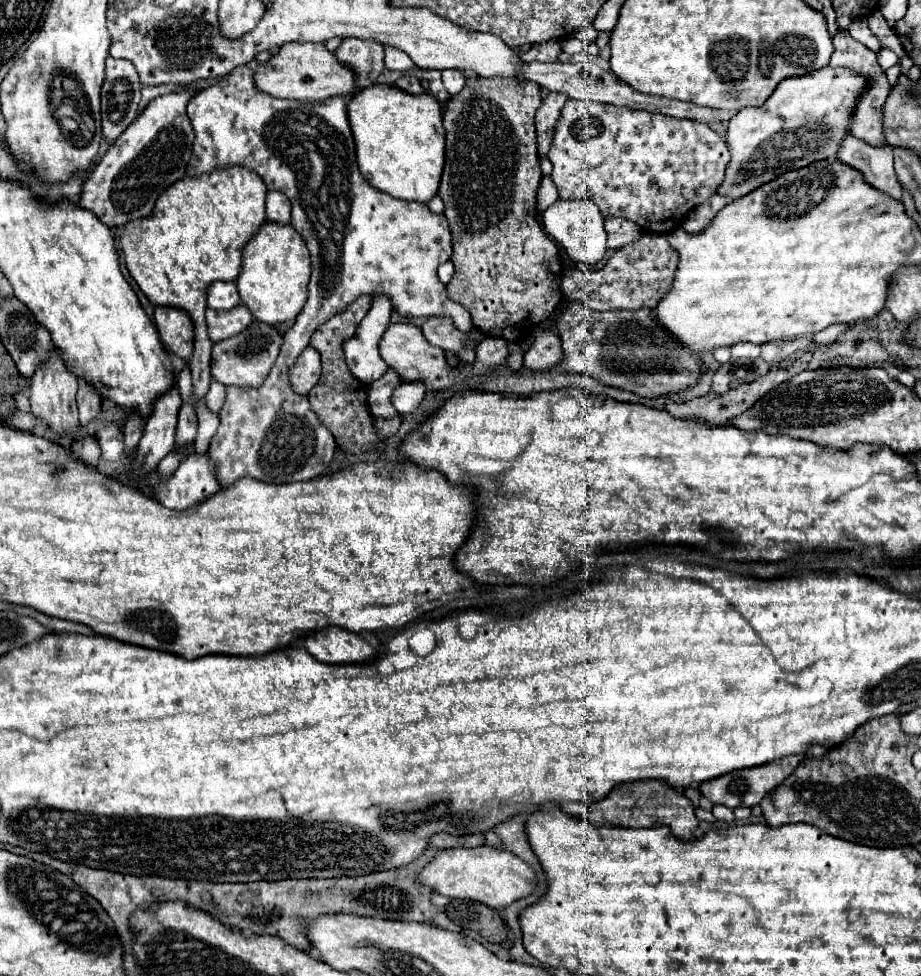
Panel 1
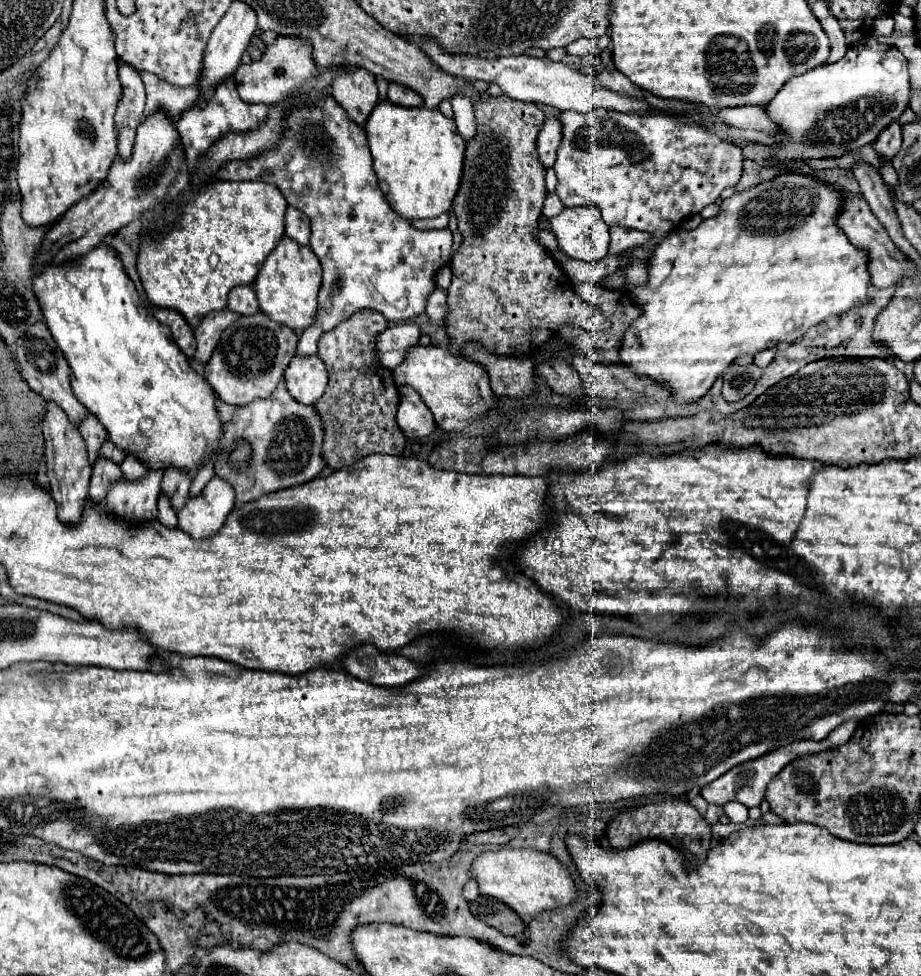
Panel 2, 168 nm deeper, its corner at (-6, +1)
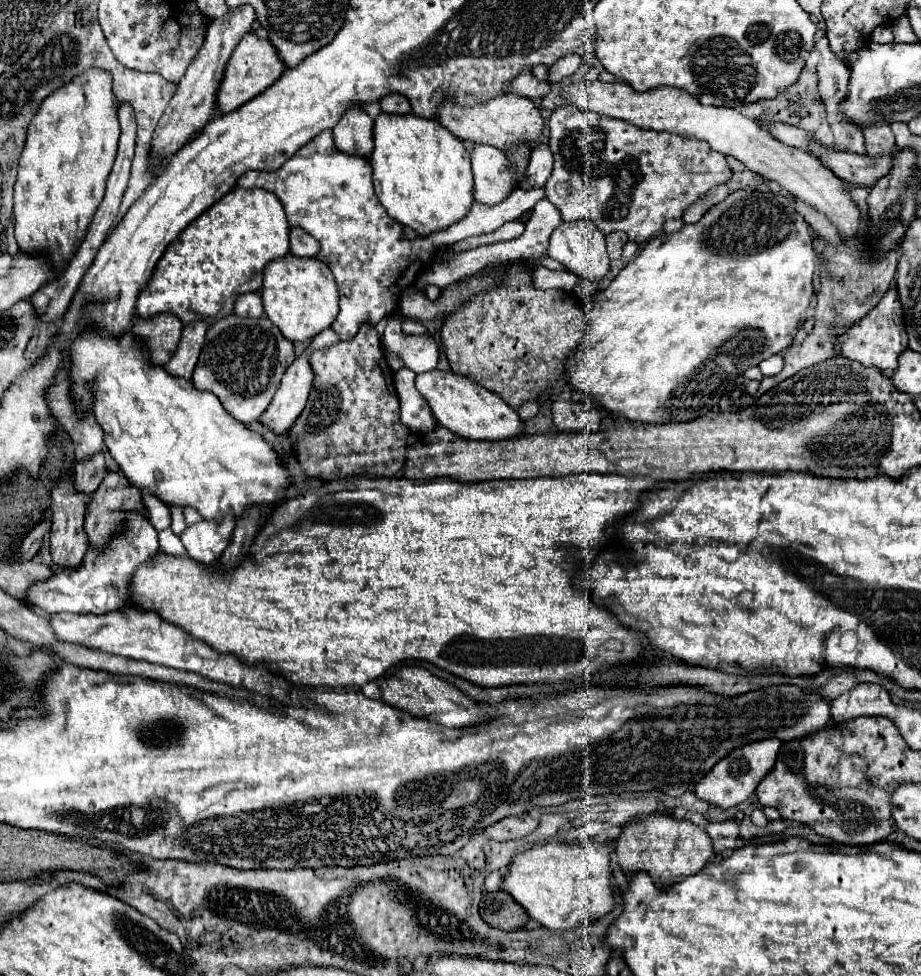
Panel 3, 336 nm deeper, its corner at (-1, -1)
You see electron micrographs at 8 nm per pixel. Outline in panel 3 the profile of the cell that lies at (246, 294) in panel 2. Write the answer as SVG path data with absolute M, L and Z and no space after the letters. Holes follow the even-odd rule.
M242 293L234 303L234 313L238 317L260 317L264 313L260 293Z

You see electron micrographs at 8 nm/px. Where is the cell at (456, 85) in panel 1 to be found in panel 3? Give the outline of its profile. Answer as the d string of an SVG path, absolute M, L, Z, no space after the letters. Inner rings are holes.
M522 71L512 83L506 85L504 89L506 93L516 93L516 95L522 95L522 97L544 97L546 93L550 93L550 83L548 81L538 81L532 71Z

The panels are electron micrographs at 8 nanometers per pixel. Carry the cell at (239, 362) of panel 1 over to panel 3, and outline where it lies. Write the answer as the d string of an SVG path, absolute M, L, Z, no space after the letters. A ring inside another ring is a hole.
M228 315L210 325L192 383L196 389L212 391L236 421L252 423L268 409L280 379L292 361L292 341L286 341L286 337L282 337L280 329L268 317L242 319Z

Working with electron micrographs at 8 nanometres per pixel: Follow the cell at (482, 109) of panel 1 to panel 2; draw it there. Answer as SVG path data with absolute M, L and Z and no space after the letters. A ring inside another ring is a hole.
M491 97L475 105L475 117L479 123L479 135L467 143L463 183L453 207L453 213L459 219L459 231L463 233L463 245L451 261L453 281L447 289L447 337L459 353L465 343L473 341L497 357L523 357L547 343L565 325L575 325L587 331L607 331L611 321L573 291L571 279L535 239L539 229L537 219L547 197L545 169L539 163L535 149L537 135L545 121L543 111L535 103Z

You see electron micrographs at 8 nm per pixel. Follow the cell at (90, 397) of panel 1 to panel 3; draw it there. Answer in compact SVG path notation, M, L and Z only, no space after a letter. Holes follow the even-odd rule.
M94 453L94 457L88 457L86 461L78 461L74 467L76 489L82 493L92 493L104 479L104 473L106 467L104 467L102 453Z

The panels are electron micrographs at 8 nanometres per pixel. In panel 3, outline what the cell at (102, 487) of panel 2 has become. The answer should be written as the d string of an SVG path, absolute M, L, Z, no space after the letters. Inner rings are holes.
M108 471L100 487L90 495L90 503L86 509L86 535L92 545L104 545L114 533L122 529L124 511L142 511L146 515L146 509L142 505L140 489L130 485L130 481L120 473Z

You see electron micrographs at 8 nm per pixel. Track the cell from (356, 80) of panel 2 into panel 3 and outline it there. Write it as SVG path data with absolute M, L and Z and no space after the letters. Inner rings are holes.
M354 103L346 109L346 115L340 117L334 131L336 147L350 155L370 157L372 151L372 117L362 109L362 105Z

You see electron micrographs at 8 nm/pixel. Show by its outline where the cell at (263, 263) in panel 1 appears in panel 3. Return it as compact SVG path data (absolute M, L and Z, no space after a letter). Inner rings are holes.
M288 253L286 257L278 257L278 261L270 261L270 265L266 265L260 297L264 313L290 341L310 341L322 329L328 329L338 315L334 275L314 257L296 257Z

